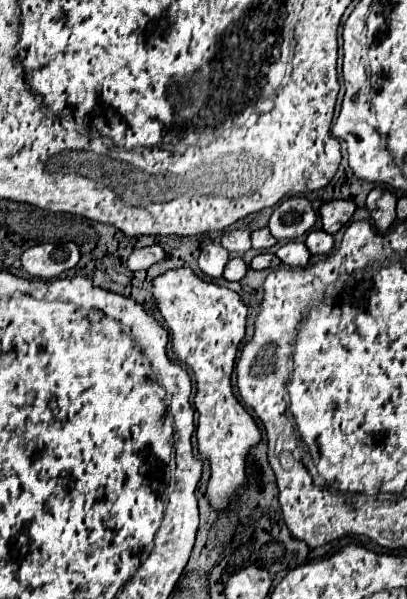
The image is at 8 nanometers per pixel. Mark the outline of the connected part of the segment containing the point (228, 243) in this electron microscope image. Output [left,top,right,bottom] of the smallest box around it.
[222,229,250,253]

